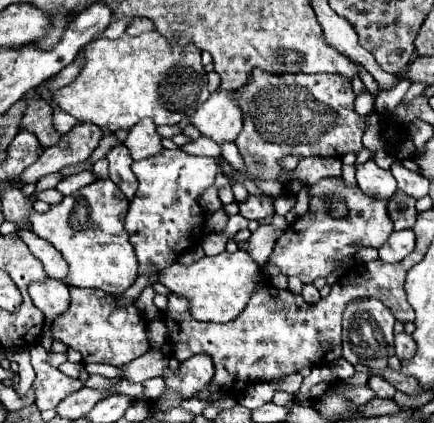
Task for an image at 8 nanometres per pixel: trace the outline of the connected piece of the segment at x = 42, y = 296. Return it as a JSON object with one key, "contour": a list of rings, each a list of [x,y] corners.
{"contour":[[[48,278],[46,282],[30,284],[30,298],[32,298],[34,306],[44,312],[44,318],[50,324],[60,314],[64,314],[70,306],[68,286],[60,280],[54,280],[54,278]]]}

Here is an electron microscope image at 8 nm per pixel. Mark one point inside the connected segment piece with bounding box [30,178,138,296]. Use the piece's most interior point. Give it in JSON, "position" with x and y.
{"position":[108,263]}

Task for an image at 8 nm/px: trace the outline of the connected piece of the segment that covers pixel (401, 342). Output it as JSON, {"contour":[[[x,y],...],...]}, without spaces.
{"contour":[[[398,334],[396,336],[396,356],[400,360],[406,360],[406,358],[412,358],[414,354],[416,354],[416,342],[412,340],[412,336]]]}

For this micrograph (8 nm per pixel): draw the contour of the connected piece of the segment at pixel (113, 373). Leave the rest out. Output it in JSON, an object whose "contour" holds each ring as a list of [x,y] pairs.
{"contour":[[[88,363],[86,364],[86,371],[89,375],[101,375],[107,378],[122,376],[120,368],[108,364]]]}

